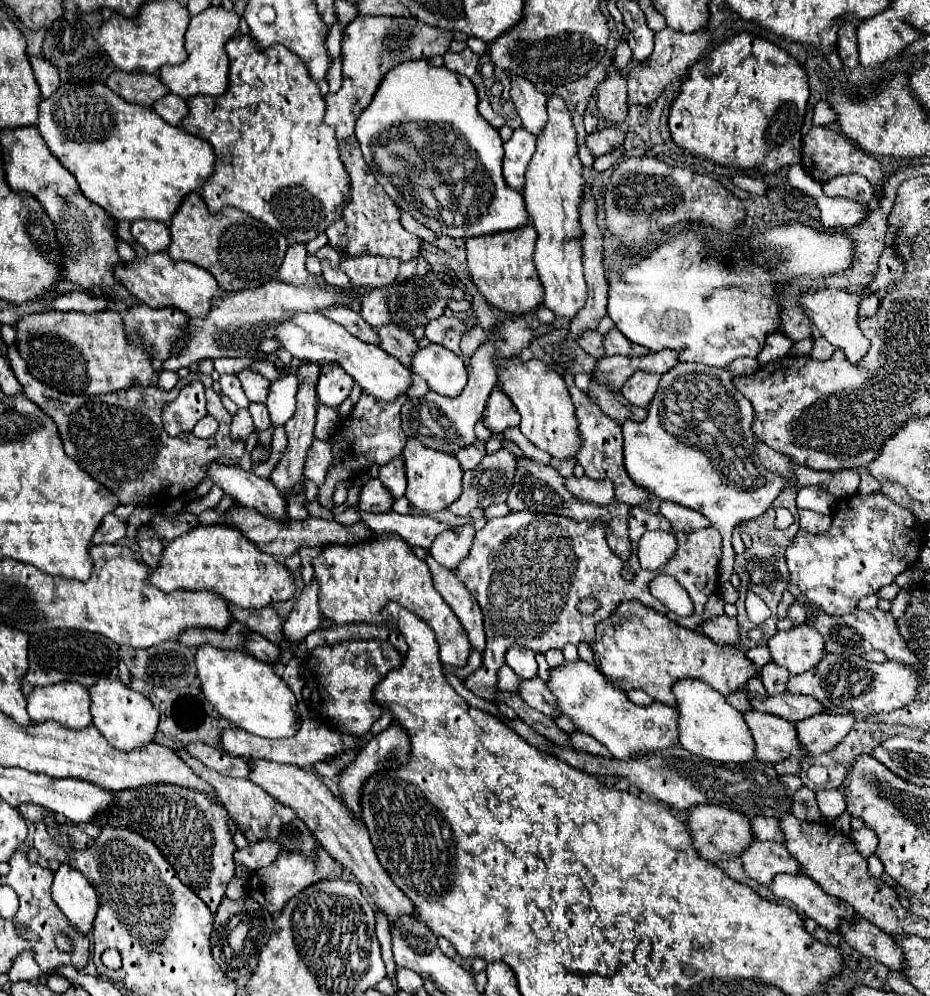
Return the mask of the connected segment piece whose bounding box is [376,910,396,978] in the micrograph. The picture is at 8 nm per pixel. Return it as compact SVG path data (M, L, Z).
M382 911L376 914L376 935L380 943L382 958L385 963L386 973L392 978L396 969L391 949L391 935L389 932L389 921Z

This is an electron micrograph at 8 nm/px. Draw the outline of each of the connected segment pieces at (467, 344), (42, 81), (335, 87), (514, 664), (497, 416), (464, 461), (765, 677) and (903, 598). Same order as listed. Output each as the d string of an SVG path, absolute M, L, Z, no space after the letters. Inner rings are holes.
M473 325L471 329L467 329L467 331L463 333L463 339L461 339L461 351L463 351L461 359L467 363L469 353L473 353L485 339L487 339L487 333L485 333L479 325Z
M29 57L37 85L41 89L41 97L47 99L57 87L59 87L59 73L55 69L55 65L51 65L47 59L43 57Z
M335 59L331 63L331 69L327 71L327 79L329 79L329 91L339 91L341 89L341 59Z
M511 647L507 651L505 663L521 677L521 679L529 679L533 675L537 675L537 661L535 661L535 653L527 647Z
M495 385L495 389L489 395L489 401L483 411L483 423L487 425L489 431L495 433L503 433L507 427L519 425L519 413L515 405L499 385Z
M475 439L471 445L459 449L459 453L455 453L455 457L461 463L461 469L475 469L479 465L479 461L485 455L485 441Z
M767 663L765 669L761 669L761 681L767 689L769 695L779 695L783 693L787 687L787 679L789 679L789 673L787 669L775 665L775 663Z
M901 591L893 601L891 601L891 615L893 615L893 619L899 619L903 613L905 613L905 609L907 609L907 605L909 605L909 591Z

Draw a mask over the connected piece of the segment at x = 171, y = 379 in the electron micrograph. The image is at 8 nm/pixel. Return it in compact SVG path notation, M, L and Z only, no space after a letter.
M163 371L163 373L159 373L159 381L157 381L157 385L159 385L159 389L163 389L163 391L173 389L173 387L177 385L177 373L171 373L171 371Z

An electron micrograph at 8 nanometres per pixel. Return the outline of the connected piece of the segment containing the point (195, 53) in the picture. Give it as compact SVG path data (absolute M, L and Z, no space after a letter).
M207 7L203 13L193 15L185 33L187 61L181 65L165 65L159 69L159 79L163 85L183 99L191 95L221 95L227 89L227 71L229 59L225 53L225 43L239 29L239 15L235 11L225 11L223 7Z

